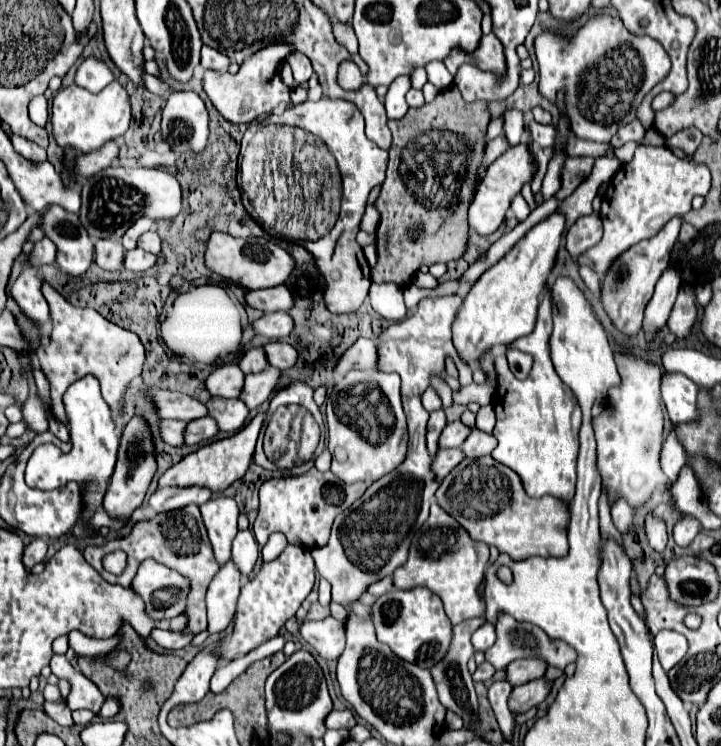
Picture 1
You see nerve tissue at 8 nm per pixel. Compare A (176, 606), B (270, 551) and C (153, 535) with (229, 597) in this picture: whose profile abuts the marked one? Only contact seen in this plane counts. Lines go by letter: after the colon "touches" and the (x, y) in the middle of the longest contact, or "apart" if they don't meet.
A: apart
B: apart
C: touches (205, 598)

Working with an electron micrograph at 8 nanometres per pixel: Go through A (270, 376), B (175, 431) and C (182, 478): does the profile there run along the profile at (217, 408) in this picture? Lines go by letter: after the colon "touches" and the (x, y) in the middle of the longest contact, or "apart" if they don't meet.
A: touches (244, 403)
B: apart
C: touches (240, 429)

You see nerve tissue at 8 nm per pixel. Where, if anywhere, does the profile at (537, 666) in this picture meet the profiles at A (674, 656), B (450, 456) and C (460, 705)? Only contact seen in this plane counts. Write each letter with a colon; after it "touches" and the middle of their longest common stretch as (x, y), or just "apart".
A: apart
B: apart
C: apart

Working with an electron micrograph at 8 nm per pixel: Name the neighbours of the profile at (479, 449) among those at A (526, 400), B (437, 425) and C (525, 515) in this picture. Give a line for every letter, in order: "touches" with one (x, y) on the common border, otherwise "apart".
A: touches (495, 441)
B: apart
C: touches (473, 458)

